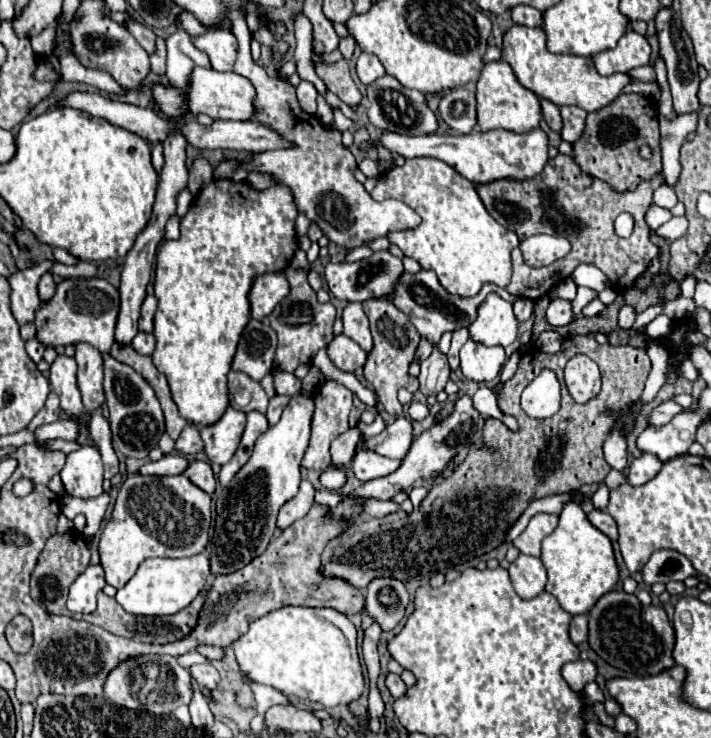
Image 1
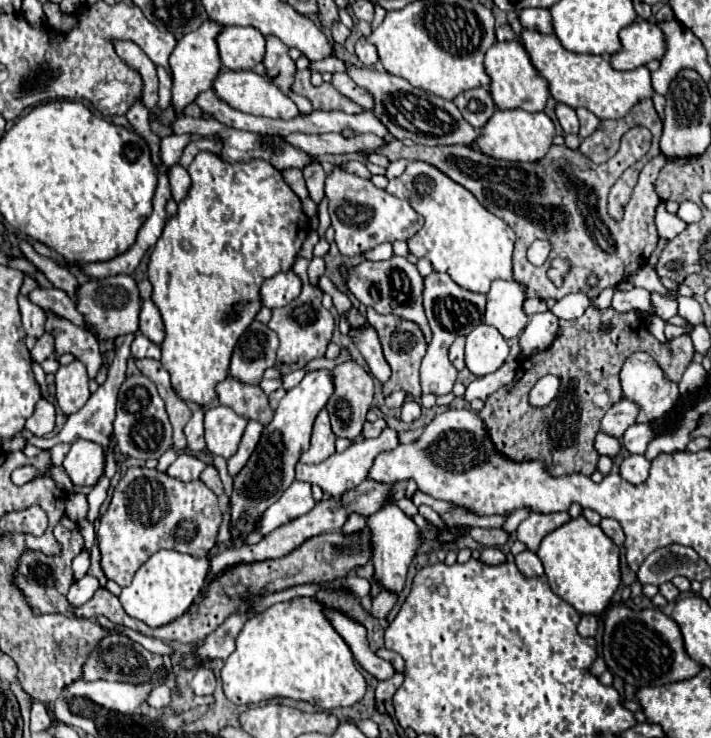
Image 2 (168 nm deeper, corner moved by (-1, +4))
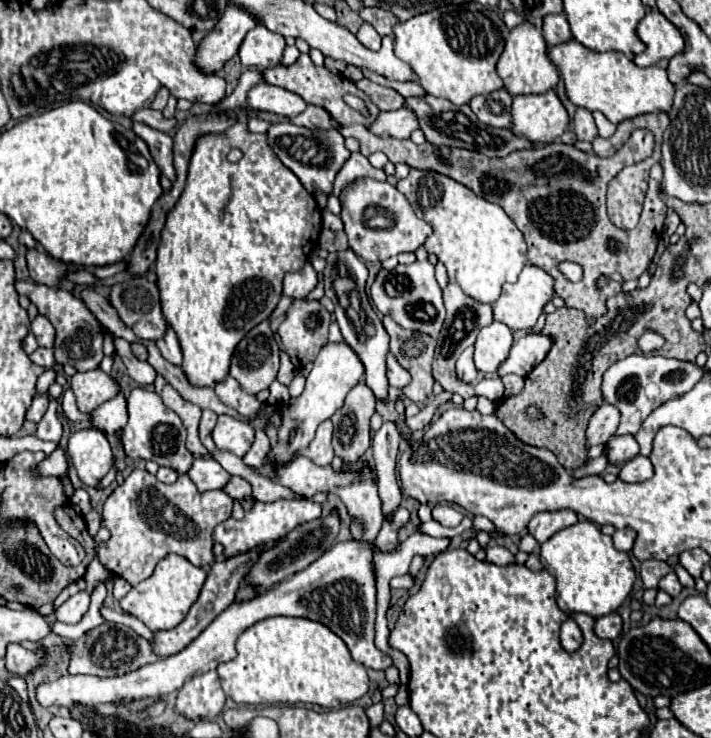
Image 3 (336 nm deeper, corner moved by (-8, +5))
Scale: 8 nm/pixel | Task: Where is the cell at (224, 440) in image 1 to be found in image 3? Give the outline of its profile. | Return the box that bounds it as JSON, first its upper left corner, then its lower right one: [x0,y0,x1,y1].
[212,415,254,457]

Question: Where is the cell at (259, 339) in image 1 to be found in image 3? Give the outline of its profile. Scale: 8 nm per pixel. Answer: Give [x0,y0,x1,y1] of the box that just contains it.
[230,321,278,395]

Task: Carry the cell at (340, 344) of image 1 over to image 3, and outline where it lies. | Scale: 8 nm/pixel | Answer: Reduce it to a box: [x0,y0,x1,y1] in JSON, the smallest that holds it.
[334,383,376,467]

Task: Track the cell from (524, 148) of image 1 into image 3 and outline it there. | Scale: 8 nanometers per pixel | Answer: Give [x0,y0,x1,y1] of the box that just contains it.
[512,89,568,143]

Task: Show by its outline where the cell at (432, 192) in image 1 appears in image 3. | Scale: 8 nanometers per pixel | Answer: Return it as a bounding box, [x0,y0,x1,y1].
[396,169,526,305]

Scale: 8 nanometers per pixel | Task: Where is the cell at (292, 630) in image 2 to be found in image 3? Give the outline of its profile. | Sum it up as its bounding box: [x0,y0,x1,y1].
[218,617,368,709]

